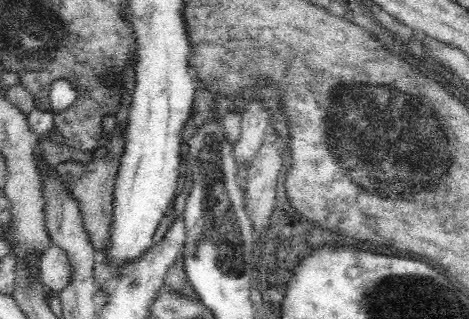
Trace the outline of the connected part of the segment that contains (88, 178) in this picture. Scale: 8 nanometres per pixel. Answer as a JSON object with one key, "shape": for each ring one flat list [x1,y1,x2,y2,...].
{"shape":[[118,127,113,131,112,140,106,144,108,153,102,159,94,160,89,164,72,163,72,160,66,160,56,166,56,170,61,175,61,180,71,189,71,195,77,201,89,242,94,247,94,250,100,251,100,253,104,253,104,249,112,241,114,188,124,147,122,132]]}

